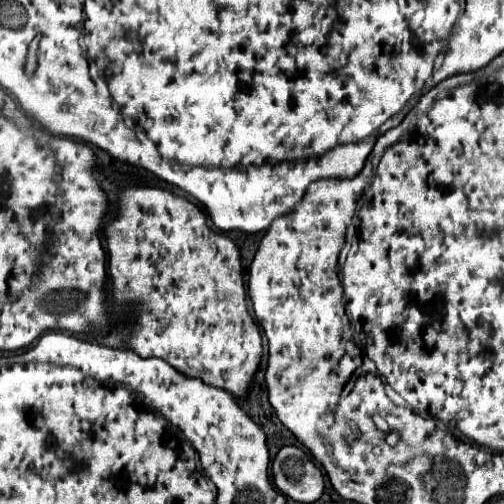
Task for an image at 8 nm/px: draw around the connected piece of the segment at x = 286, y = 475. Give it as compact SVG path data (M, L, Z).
M282 447L272 463L274 485L298 503L314 503L324 493L322 471L300 447Z

